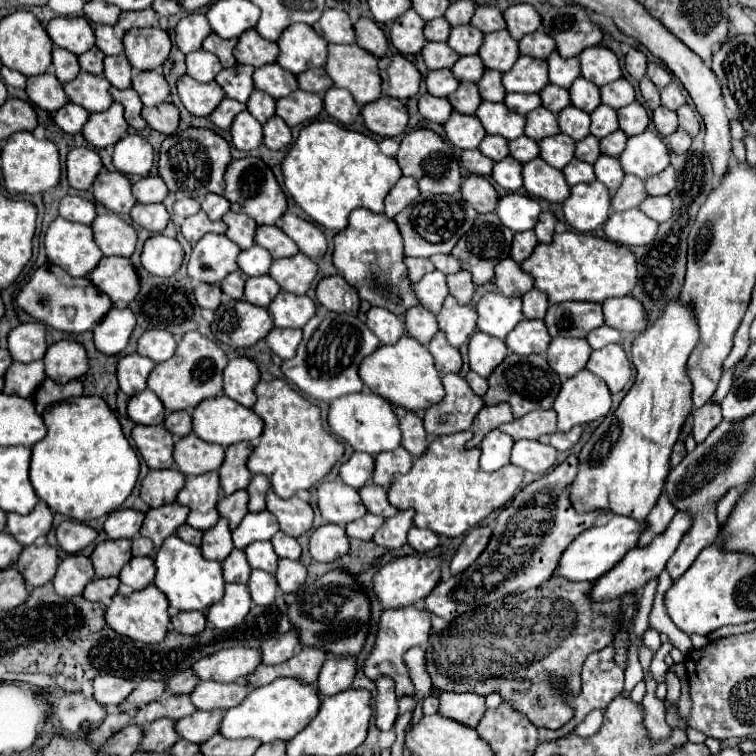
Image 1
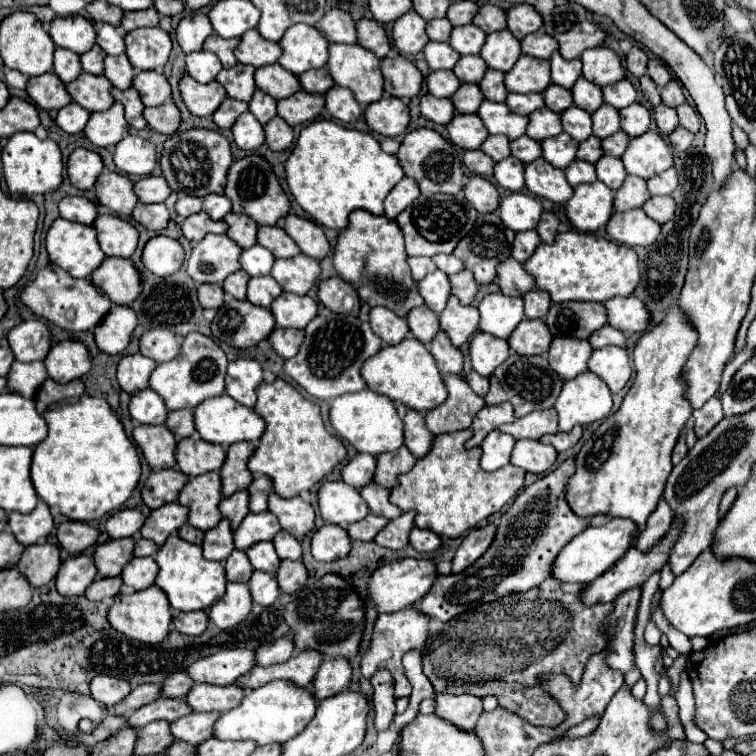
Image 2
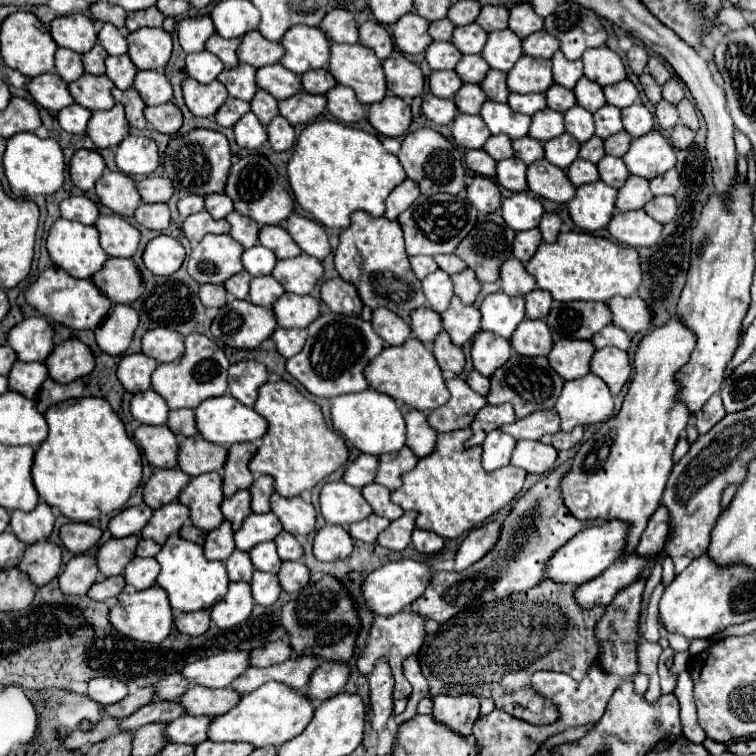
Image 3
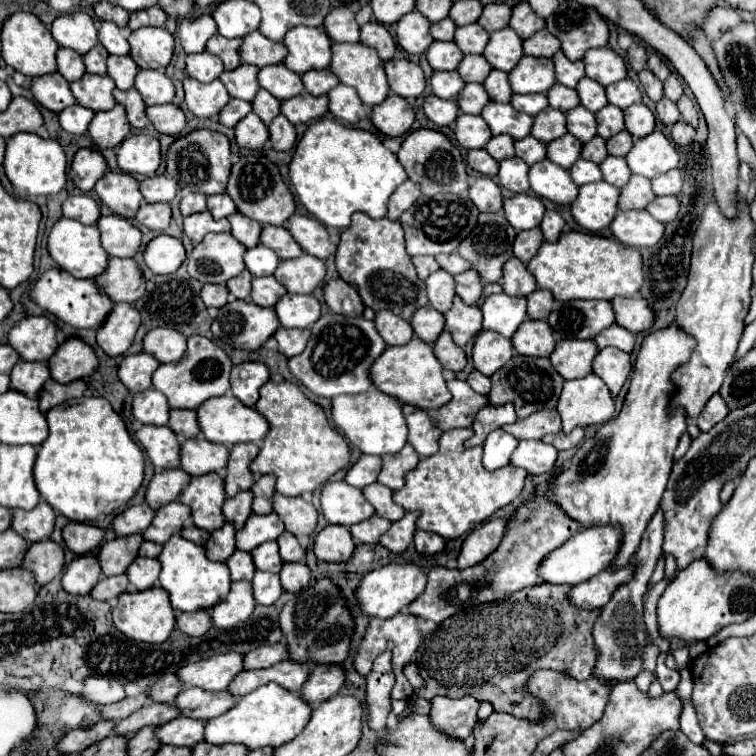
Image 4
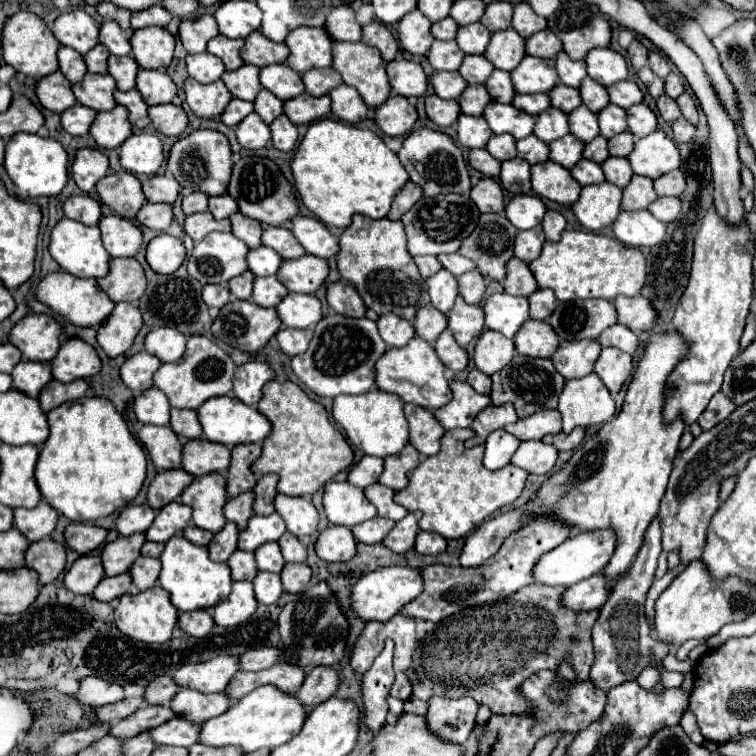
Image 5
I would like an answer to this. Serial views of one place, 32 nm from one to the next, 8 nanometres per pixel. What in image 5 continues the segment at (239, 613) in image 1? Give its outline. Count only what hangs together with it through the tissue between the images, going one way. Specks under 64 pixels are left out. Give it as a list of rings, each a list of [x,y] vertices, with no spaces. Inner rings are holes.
[[[234,582],[232,592],[226,600],[216,604],[212,610],[214,622],[218,626],[238,626],[244,624],[258,608],[258,602],[254,598],[252,582]]]

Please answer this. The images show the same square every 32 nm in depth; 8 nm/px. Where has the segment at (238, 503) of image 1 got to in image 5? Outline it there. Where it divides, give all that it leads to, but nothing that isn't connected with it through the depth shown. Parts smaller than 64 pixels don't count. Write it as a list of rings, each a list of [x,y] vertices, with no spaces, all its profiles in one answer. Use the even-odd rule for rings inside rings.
[[[242,492],[240,496],[232,498],[226,502],[224,506],[224,514],[230,522],[236,522],[240,530],[244,530],[248,526],[252,512],[252,502],[254,502],[254,492]]]

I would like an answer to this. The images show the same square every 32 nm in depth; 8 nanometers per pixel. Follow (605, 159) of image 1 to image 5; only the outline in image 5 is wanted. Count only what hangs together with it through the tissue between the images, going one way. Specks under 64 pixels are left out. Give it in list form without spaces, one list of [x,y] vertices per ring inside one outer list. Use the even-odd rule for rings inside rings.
[[[610,156],[602,164],[602,170],[606,174],[606,180],[616,184],[616,186],[620,186],[620,188],[624,188],[634,176],[634,172],[630,168],[630,162],[626,158],[618,158],[618,156]]]

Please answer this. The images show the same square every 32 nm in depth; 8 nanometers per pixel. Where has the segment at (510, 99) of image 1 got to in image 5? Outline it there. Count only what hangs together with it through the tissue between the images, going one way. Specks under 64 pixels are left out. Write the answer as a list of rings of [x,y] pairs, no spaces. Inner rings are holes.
[[[518,94],[512,104],[516,108],[532,114],[532,116],[538,116],[540,112],[544,112],[544,110],[548,110],[552,106],[548,94]]]

